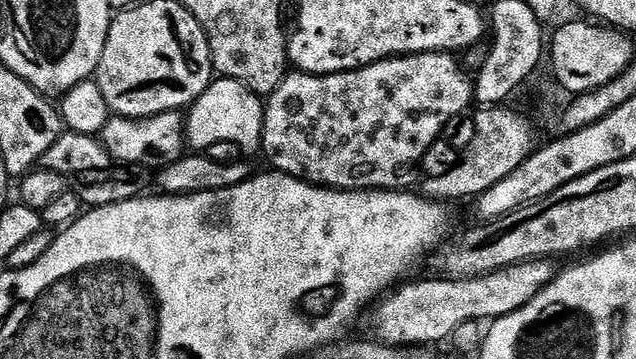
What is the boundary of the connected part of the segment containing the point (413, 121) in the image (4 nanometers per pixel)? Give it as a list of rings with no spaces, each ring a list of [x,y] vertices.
[[[428,51],[418,55],[398,55],[391,59],[381,59],[366,67],[354,71],[340,71],[334,75],[306,75],[304,73],[286,74],[285,80],[268,96],[265,103],[265,132],[261,138],[263,155],[269,158],[269,167],[282,171],[314,187],[328,187],[334,191],[400,191],[412,188],[417,179],[416,167],[421,158],[433,147],[433,142],[441,135],[441,130],[452,121],[456,115],[461,115],[474,102],[474,84],[470,76],[461,69],[461,64],[452,54],[444,51]]]

